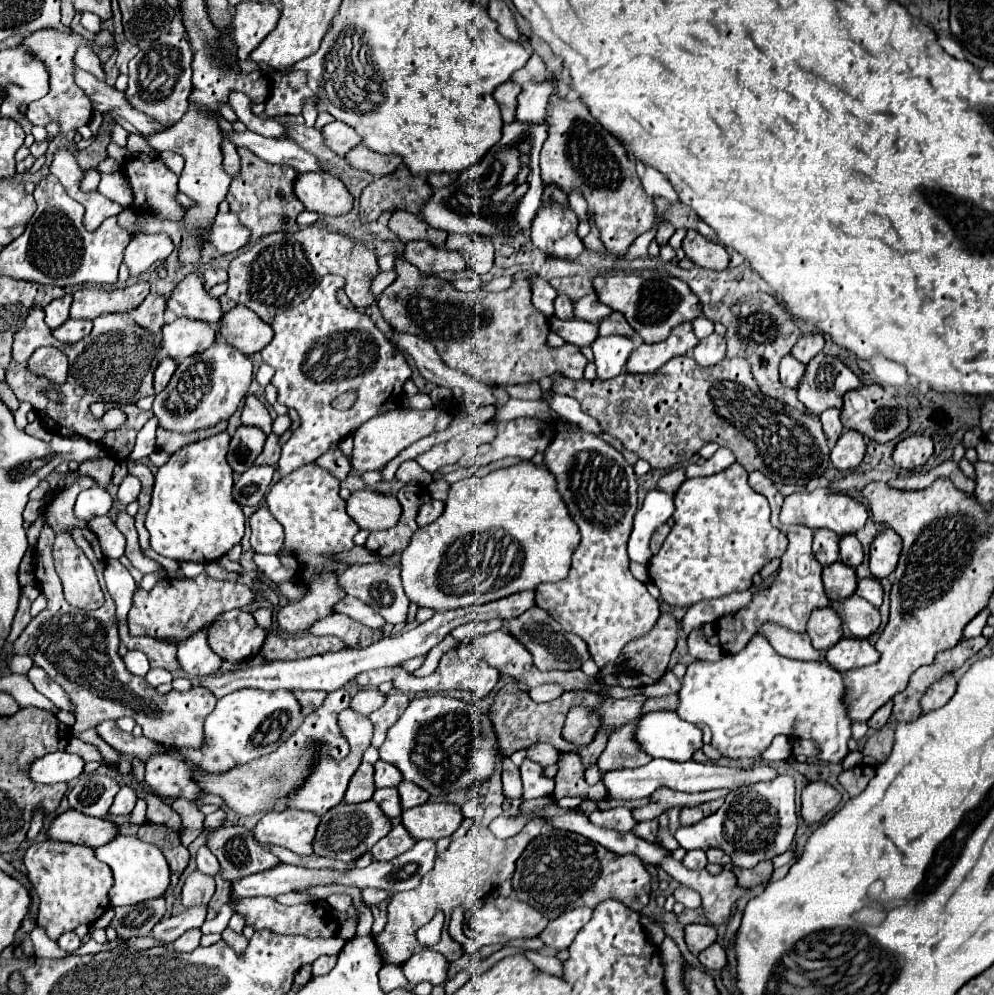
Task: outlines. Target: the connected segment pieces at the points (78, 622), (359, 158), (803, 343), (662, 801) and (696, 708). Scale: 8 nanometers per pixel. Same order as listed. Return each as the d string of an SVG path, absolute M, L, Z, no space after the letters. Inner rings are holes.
M42 526L36 544L38 568L42 576L36 576L36 582L48 604L18 636L14 652L30 656L34 666L46 670L46 674L68 692L76 708L76 732L92 728L104 720L132 716L142 728L142 734L158 744L188 746L194 750L200 748L204 744L204 718L216 706L214 694L202 686L192 686L186 692L172 690L168 694L158 694L156 688L148 686L144 678L130 674L118 654L120 640L116 630L114 600L106 598L104 606L90 614L72 614L72 606L64 600L62 582L52 564L52 544L54 530L50 526Z
M356 146L346 154L346 160L352 168L360 168L370 172L372 176L386 176L394 172L400 164L402 158L396 154L378 154L366 146Z
M816 332L816 334L802 336L802 338L794 344L794 348L792 348L790 354L792 354L796 360L800 360L802 364L808 364L810 358L814 358L822 348L824 348L824 336L822 336L820 332Z
M658 788L650 802L634 808L634 820L642 822L642 820L652 820L658 818L662 812L666 812L672 806L698 806L702 802L710 802L722 796L722 790L710 790L710 792L698 792L698 794L686 794L686 792L674 792L670 788Z
M754 636L748 646L738 652L738 654L724 654L718 662L692 662L682 678L682 688L680 688L680 706L676 710L676 714L686 720L686 722L692 722L692 724L706 724L710 726L712 730L712 746L716 750L720 750L724 756L728 758L754 758L754 756L760 756L768 746L770 742L778 736L778 734L784 734L788 738L804 738L804 740L814 740L816 746L818 746L818 754L816 758L822 760L822 762L832 762L832 764L838 764L844 760L844 756L848 754L848 740L852 736L850 732L850 718L848 718L848 712L844 708L844 692L846 692L846 686L844 686L844 680L842 680L842 674L840 672L834 672L834 668L830 668L830 664L826 660L818 660L818 662L802 662L802 660L790 660L790 658L784 658L780 654L776 654L776 650L770 646L770 642L764 638L764 636Z

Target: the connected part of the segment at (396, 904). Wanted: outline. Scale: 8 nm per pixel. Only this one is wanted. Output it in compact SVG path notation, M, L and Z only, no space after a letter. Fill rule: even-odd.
M532 818L532 822L528 822L522 828L520 834L516 834L512 838L506 838L506 840L500 840L500 838L494 838L488 828L484 828L480 824L474 824L466 832L466 838L464 836L456 838L446 848L444 854L436 856L434 868L430 870L430 874L426 874L426 878L422 878L418 888L394 894L394 898L388 906L388 924L382 930L382 934L378 936L378 942L386 948L386 962L402 966L412 954L422 950L422 944L416 940L416 930L422 928L424 924L428 924L434 918L436 910L444 912L446 922L444 922L444 928L442 928L440 942L436 942L434 946L428 946L428 948L444 954L448 962L460 958L462 956L462 946L458 942L454 942L448 934L448 922L450 922L452 910L456 906L460 906L462 902L466 902L468 898L482 898L480 894L488 896L492 890L496 890L500 886L500 882L512 878L518 856L524 852L528 842L534 840L538 834L542 834L547 826L547 822L544 822L544 820ZM480 890L490 890L490 892L480 892Z

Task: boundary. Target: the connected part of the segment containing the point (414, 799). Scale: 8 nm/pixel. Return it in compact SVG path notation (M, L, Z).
M404 780L404 782L398 786L398 794L400 794L400 802L402 802L402 808L404 808L404 810L428 802L428 796L430 796L430 794L426 794L426 790L418 788L416 784L412 784L412 782L408 782L408 780Z

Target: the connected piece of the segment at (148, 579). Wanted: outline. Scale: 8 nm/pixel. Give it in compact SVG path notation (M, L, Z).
M160 570L160 572L148 574L148 576L142 578L142 582L138 584L138 588L142 588L142 590L152 590L152 586L154 586L158 580L162 580L162 578L166 578L166 570Z

